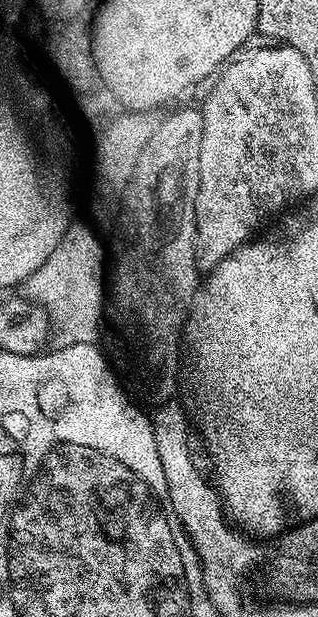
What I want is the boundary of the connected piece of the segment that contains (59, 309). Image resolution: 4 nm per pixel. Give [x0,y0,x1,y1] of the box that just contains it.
[22,220,106,346]

